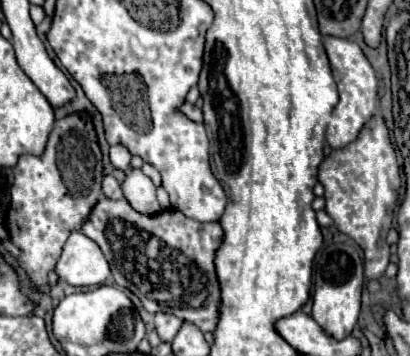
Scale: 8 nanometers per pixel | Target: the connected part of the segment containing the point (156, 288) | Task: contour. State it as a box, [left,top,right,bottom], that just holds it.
[82,196,222,332]

